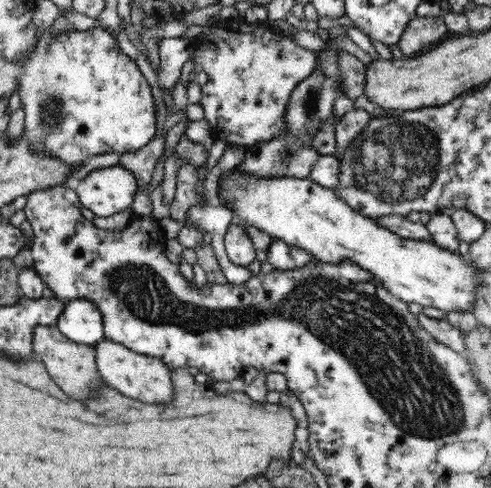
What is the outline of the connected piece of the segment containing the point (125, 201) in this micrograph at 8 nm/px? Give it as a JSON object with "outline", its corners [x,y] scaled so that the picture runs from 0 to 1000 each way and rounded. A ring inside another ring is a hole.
{"outline":[[[246,338],[187,348],[153,385],[161,414],[200,445],[265,426],[285,391],[277,361]]]}

